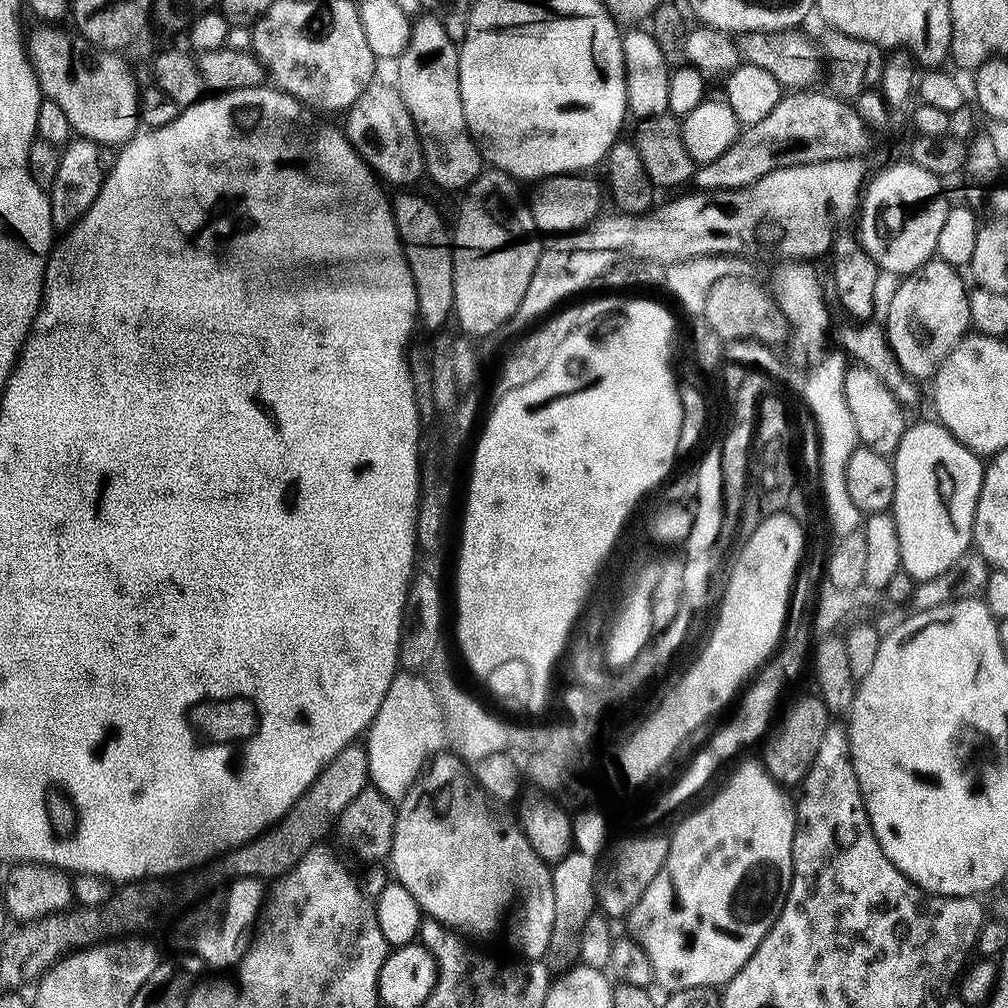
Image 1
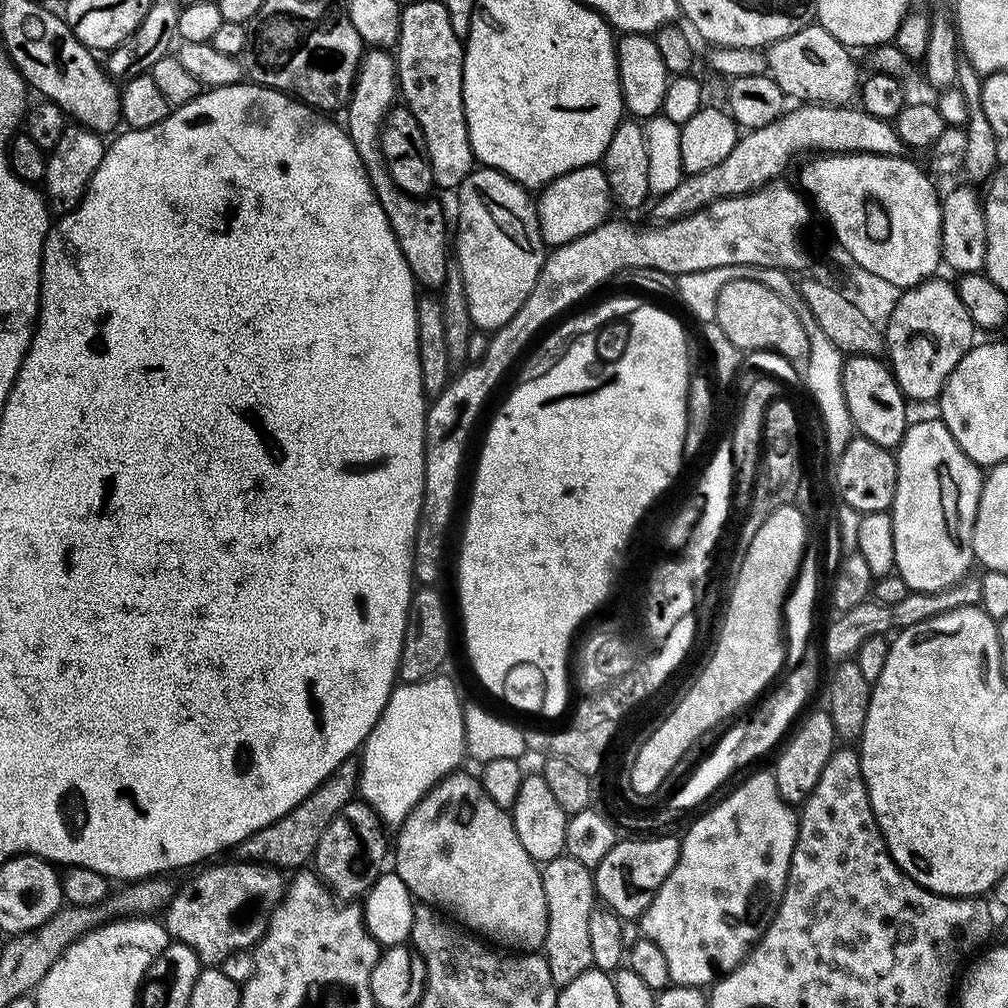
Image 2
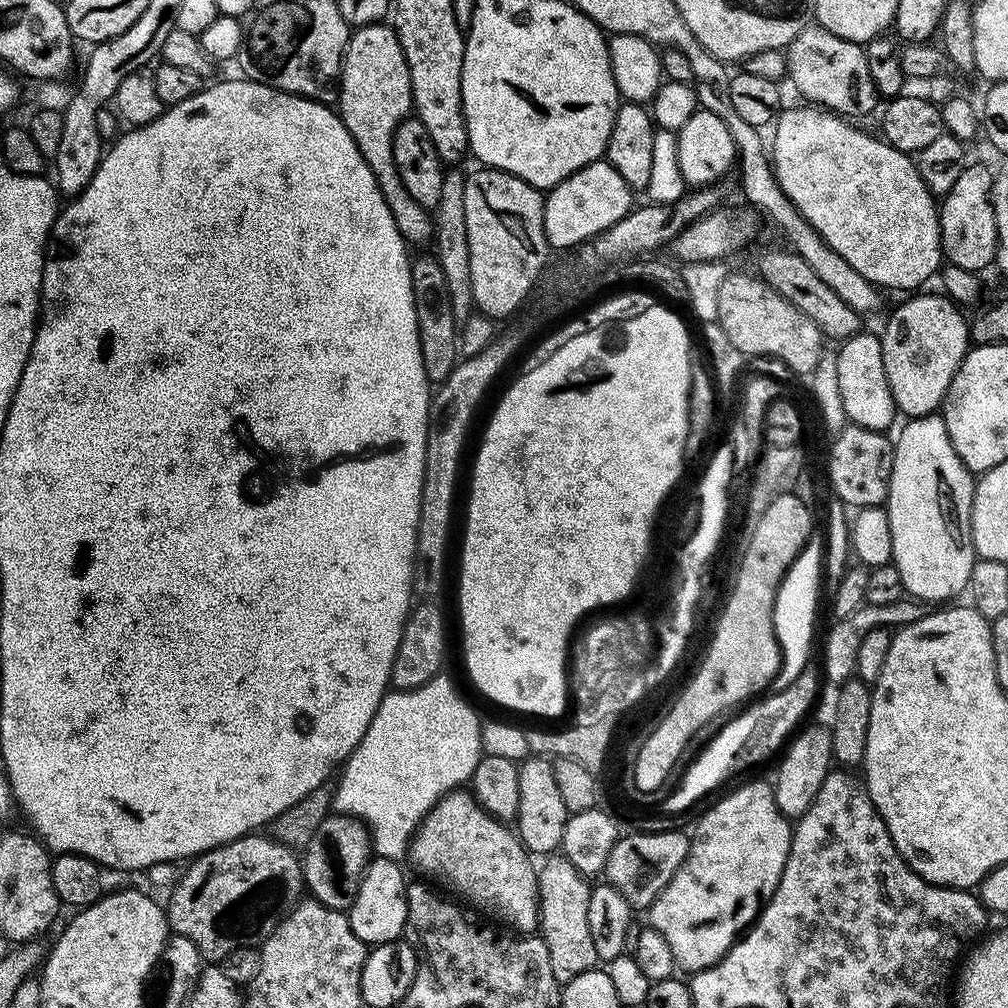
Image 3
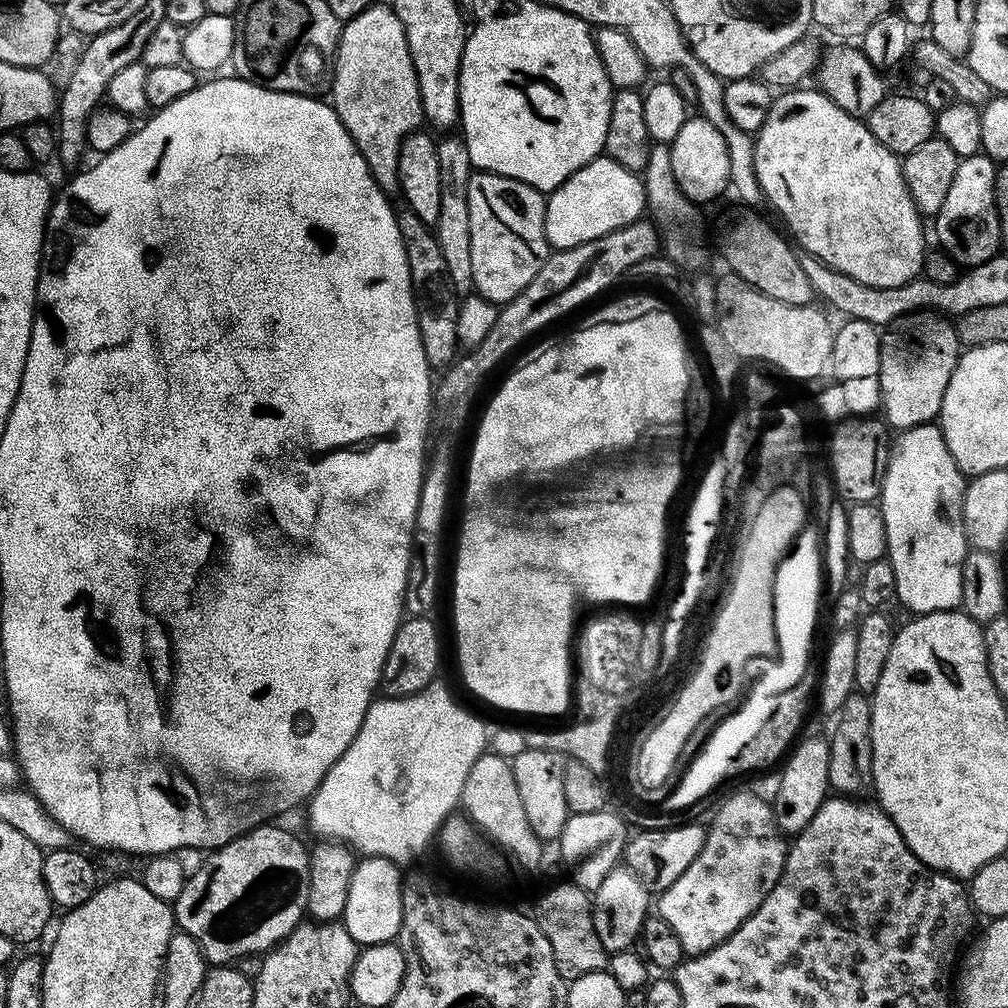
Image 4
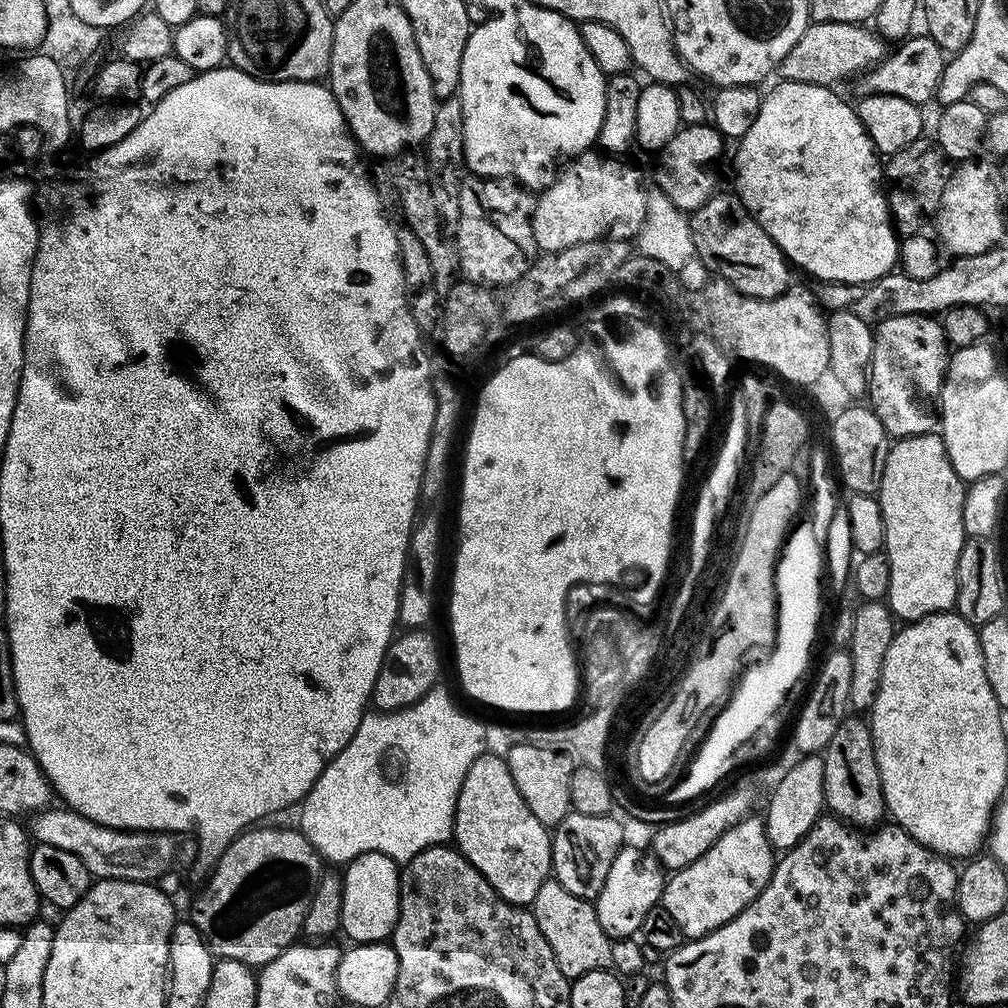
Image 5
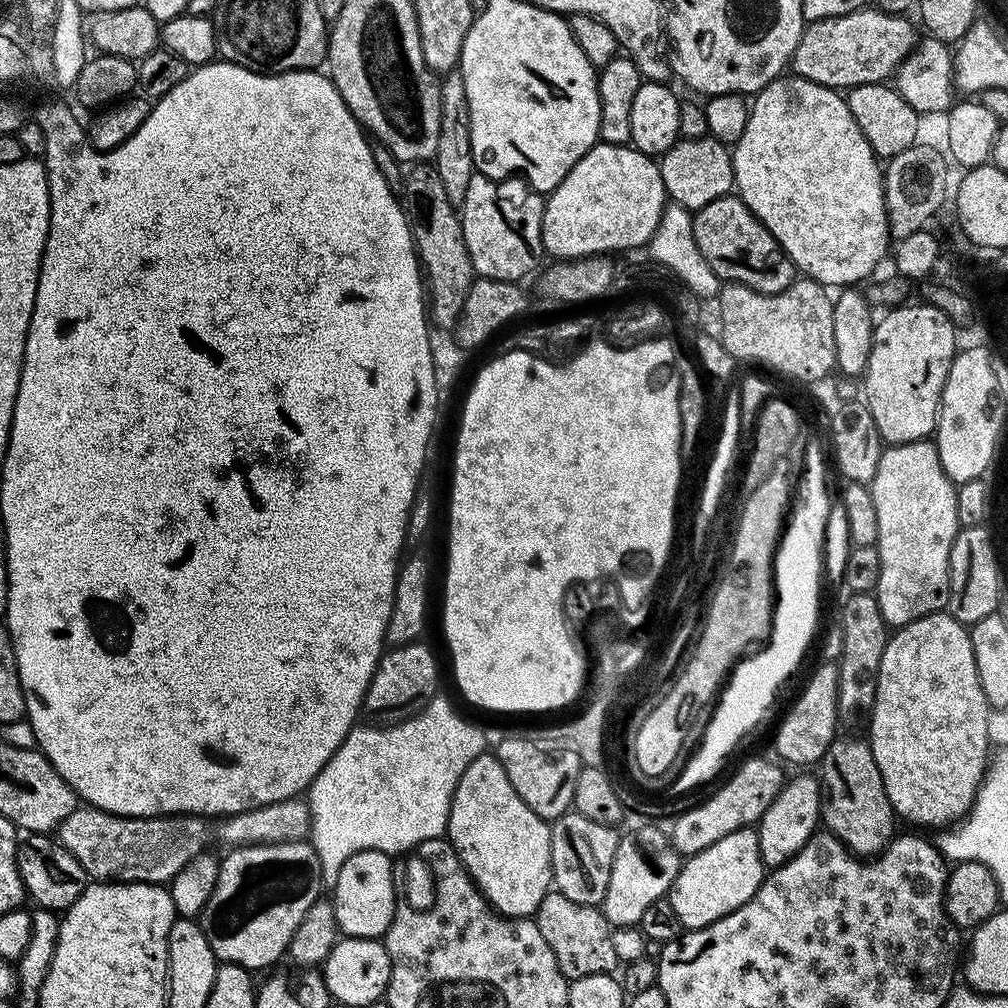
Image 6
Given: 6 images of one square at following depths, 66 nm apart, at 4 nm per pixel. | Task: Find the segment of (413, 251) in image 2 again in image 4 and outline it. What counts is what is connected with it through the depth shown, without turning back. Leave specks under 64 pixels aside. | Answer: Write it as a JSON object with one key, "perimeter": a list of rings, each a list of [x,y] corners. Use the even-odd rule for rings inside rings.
{"perimeter":[[[369,3],[341,27],[336,67],[332,70],[330,103],[356,143],[377,186],[385,194],[395,193],[400,148],[406,137],[417,131],[425,119],[418,74],[414,70],[414,58],[410,58],[406,30],[402,30],[398,14],[387,3]]]}

